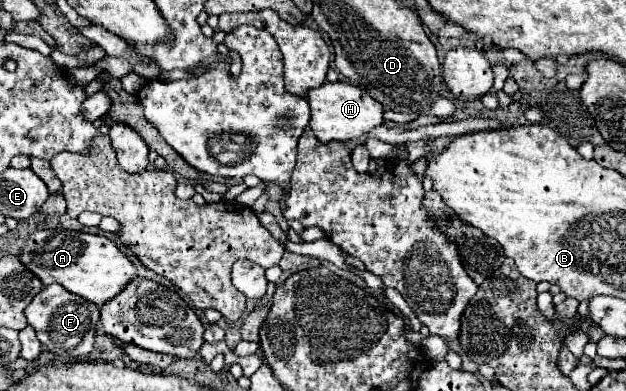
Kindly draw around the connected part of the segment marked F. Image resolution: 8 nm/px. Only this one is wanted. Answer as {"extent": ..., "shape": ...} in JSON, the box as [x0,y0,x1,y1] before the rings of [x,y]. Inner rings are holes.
{"extent":[26,283,100,359],"shape":[[[52,283],[42,287],[42,291],[26,307],[26,319],[36,329],[36,337],[40,339],[40,343],[44,343],[48,351],[62,355],[64,359],[82,359],[92,351],[100,309],[98,305],[66,291],[62,285]],[[42,317],[44,317],[44,323],[42,323]],[[46,317],[48,317],[48,323],[46,323]]]}

